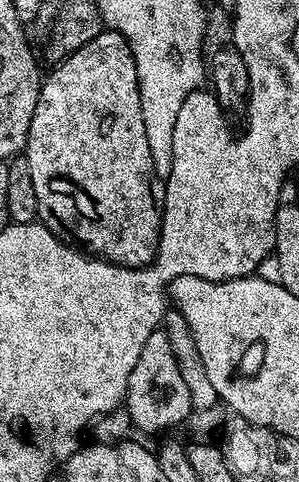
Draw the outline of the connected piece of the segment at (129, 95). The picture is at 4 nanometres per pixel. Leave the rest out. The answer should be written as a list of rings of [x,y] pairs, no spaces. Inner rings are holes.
[[[102,30],[98,36],[91,38],[91,42],[87,42],[87,46],[79,46],[75,54],[65,57],[54,68],[57,69],[50,76],[48,73],[41,81],[39,102],[35,106],[35,118],[31,118],[31,130],[23,153],[25,161],[31,166],[31,182],[35,185],[37,220],[66,244],[72,244],[102,260],[110,260],[124,268],[143,268],[152,264],[157,257],[157,247],[161,241],[165,185],[151,162],[151,146],[147,146],[147,129],[143,127],[143,106],[139,98],[135,58],[131,54],[131,46],[127,46],[123,34]]]

